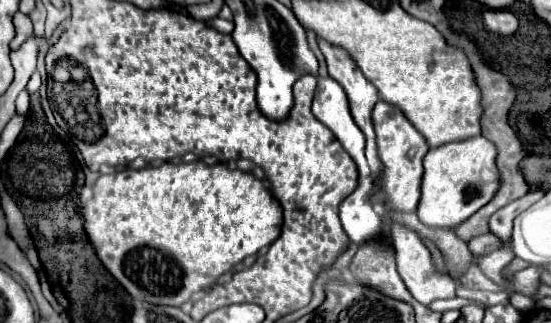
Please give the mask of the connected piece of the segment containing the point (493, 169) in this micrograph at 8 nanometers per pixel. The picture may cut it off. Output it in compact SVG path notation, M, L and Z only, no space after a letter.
M473 137L459 143L447 143L429 149L423 157L423 181L421 199L417 205L417 217L427 227L455 229L475 211L479 211L495 195L499 187L499 171L495 165L497 149L485 137Z

